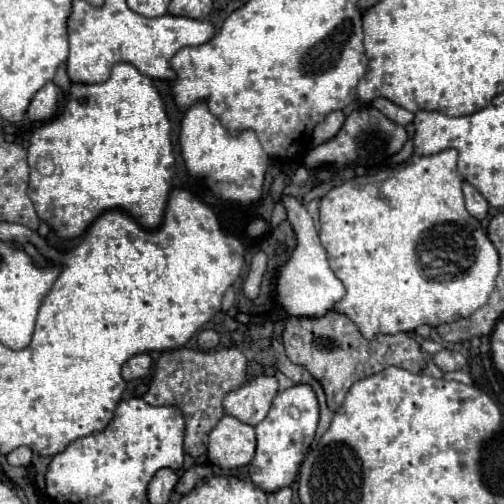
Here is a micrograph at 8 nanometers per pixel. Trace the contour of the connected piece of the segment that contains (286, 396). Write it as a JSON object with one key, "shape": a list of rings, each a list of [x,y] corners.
{"shape":[[[294,384],[292,388],[280,392],[274,398],[268,416],[256,426],[258,448],[250,464],[250,480],[256,482],[256,486],[268,492],[268,490],[280,490],[280,486],[294,484],[300,464],[314,440],[318,414],[320,414],[318,400],[308,384]]]}

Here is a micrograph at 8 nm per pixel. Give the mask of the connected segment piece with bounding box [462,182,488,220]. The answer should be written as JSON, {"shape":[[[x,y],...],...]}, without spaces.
{"shape":[[[464,182],[462,188],[464,188],[464,198],[466,198],[466,210],[468,210],[474,218],[482,220],[482,218],[488,214],[488,202],[484,200],[484,196],[482,196],[472,184]]]}

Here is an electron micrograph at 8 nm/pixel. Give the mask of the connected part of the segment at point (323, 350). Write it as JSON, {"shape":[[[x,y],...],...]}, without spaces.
{"shape":[[[332,310],[320,318],[290,316],[282,332],[282,342],[286,348],[286,356],[294,364],[304,366],[324,386],[330,410],[338,410],[342,406],[346,392],[356,380],[382,372],[388,366],[398,366],[408,372],[420,374],[426,364],[422,358],[422,350],[412,336],[400,332],[394,336],[378,334],[374,340],[366,340],[348,316]]]}

